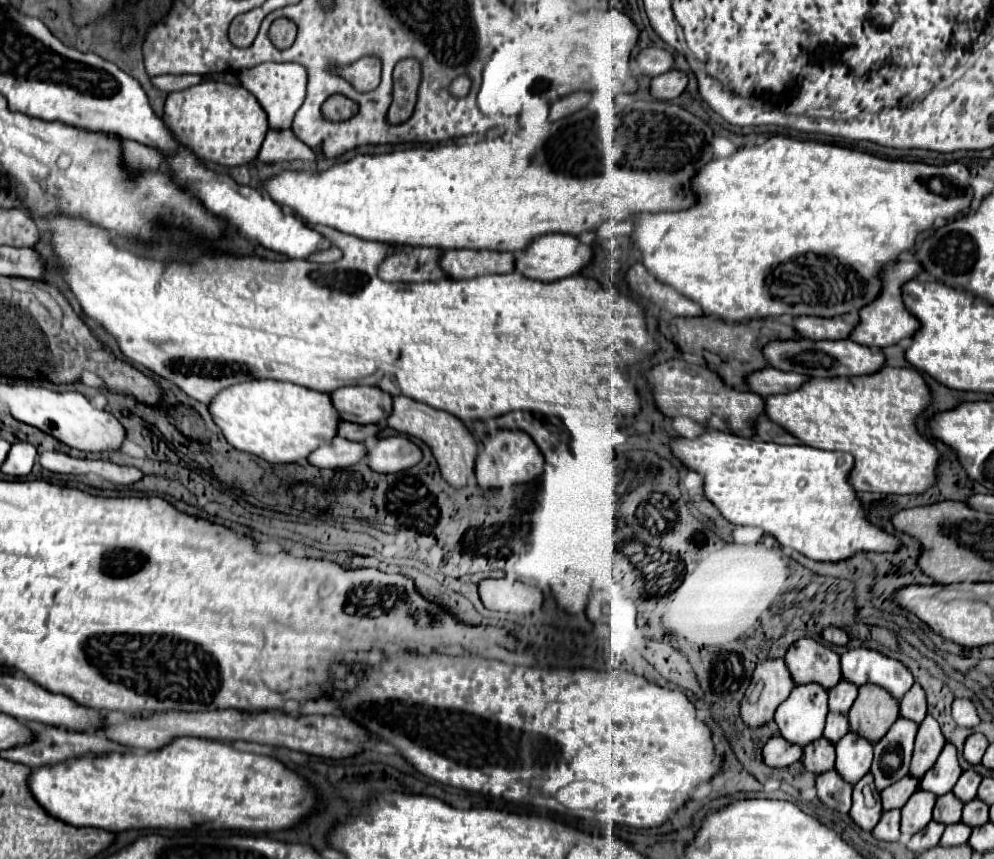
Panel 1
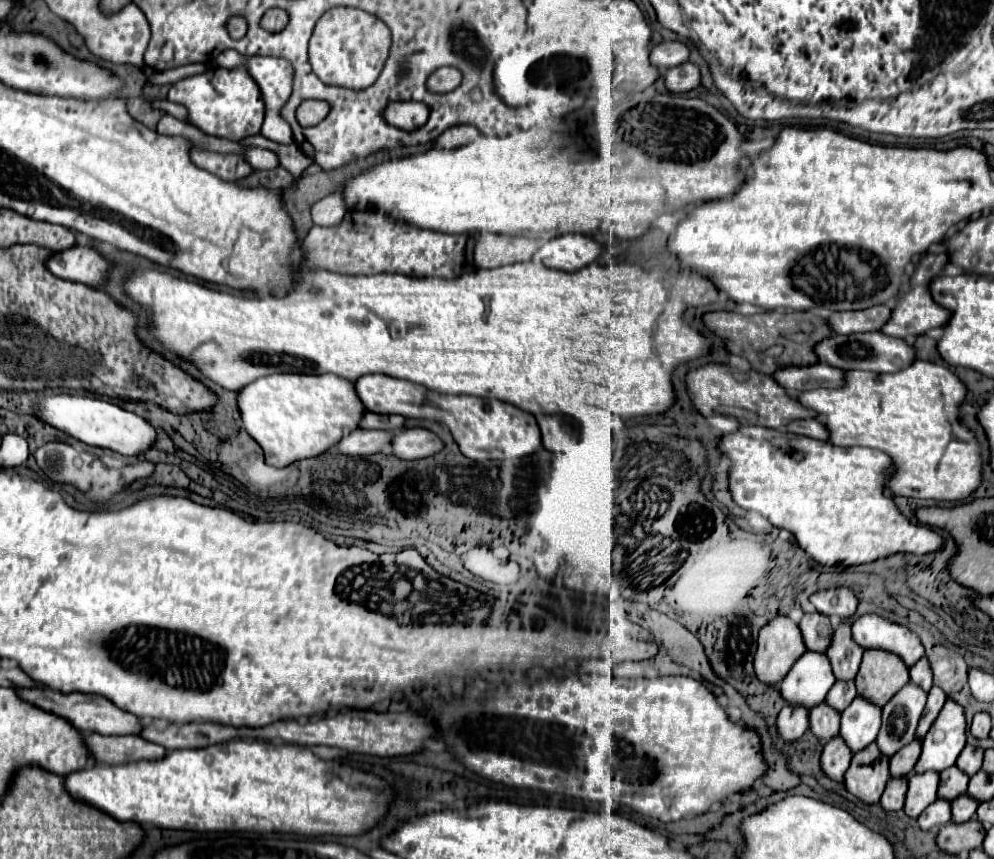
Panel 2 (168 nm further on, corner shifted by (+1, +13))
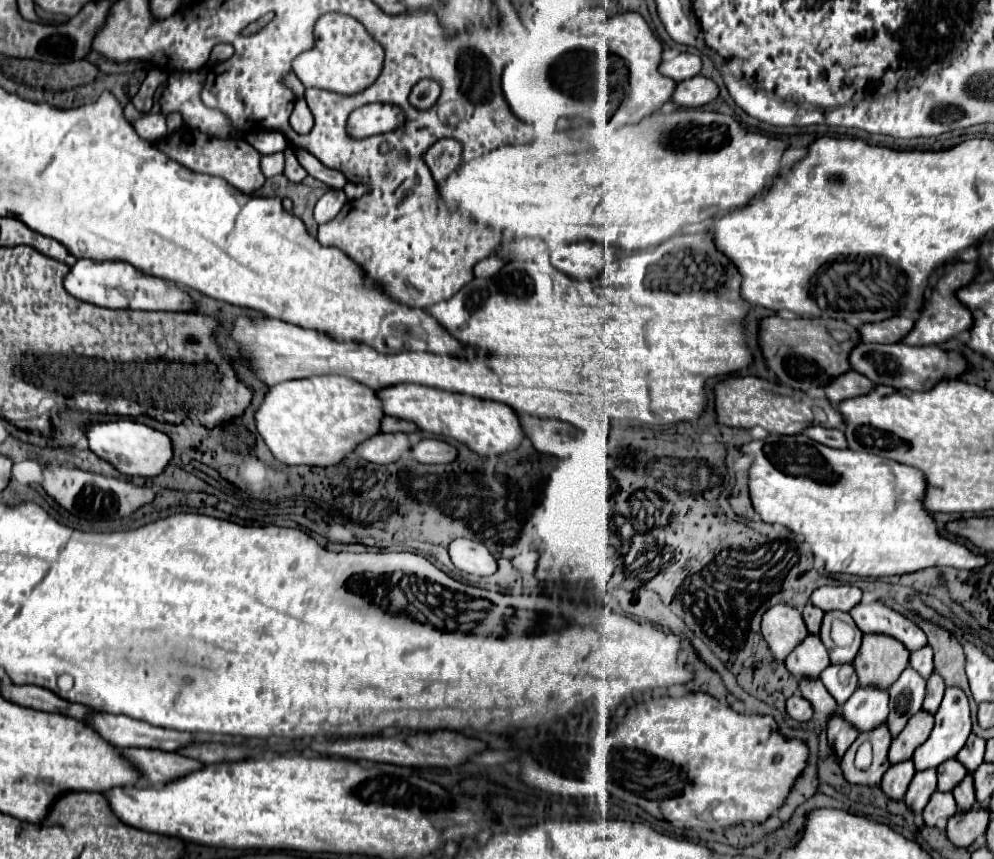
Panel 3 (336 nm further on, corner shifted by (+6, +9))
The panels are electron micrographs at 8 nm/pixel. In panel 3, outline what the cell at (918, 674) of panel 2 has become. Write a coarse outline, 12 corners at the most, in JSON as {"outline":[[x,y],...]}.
{"outline":[[931,647],[913,651],[909,665],[927,679],[933,673]]}

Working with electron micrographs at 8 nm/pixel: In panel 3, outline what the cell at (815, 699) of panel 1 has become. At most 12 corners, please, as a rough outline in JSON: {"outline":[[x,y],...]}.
{"outline":[[807,635],[785,659],[797,677],[819,677],[829,655],[819,635]]}

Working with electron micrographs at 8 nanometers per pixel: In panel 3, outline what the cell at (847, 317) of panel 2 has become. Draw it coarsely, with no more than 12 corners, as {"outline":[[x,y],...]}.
{"outline":[[909,317],[861,325],[867,343],[899,343],[913,329]]}

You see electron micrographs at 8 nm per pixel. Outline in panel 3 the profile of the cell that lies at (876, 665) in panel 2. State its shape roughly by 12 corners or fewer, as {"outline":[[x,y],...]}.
{"outline":[[869,633],[853,661],[859,685],[891,687],[909,665],[901,641]]}

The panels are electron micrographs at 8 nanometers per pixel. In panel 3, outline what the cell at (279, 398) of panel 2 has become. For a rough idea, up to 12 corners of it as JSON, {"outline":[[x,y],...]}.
{"outline":[[341,375],[271,387],[255,413],[279,461],[331,467],[379,433]]}

